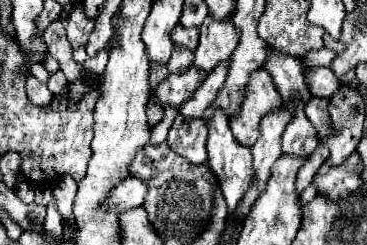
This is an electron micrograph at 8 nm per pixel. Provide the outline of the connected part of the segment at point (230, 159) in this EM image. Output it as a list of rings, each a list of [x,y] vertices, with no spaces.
[[[215,111],[213,119],[207,123],[209,129],[209,139],[207,139],[207,153],[209,153],[209,167],[211,171],[217,175],[219,183],[221,183],[221,191],[225,195],[227,201],[227,209],[229,215],[233,215],[233,211],[237,211],[237,207],[241,205],[241,199],[245,197],[245,191],[249,187],[249,183],[253,183],[253,157],[251,151],[243,145],[239,145],[233,139],[233,133],[229,129],[229,119],[225,117],[223,111]]]

